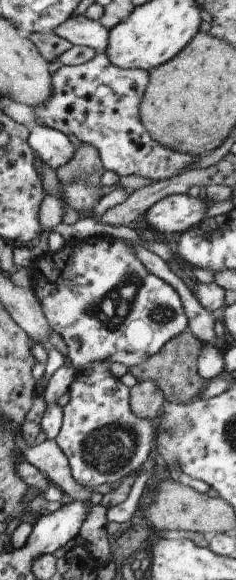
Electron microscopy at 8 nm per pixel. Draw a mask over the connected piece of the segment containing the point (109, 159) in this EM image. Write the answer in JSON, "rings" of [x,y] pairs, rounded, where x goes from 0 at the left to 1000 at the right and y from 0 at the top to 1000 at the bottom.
{"rings":[[[407,91],[364,109],[258,114],[216,129],[212,164],[182,183],[136,183],[148,212],[314,233],[347,248],[390,252],[441,293],[508,305],[585,302],[657,314],[716,310],[831,278],[814,266],[716,259],[653,243],[589,200],[589,181],[631,124],[483,116],[441,91]]]}

